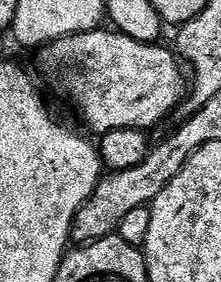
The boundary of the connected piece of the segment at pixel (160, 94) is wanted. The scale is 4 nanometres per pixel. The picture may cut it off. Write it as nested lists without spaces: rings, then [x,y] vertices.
[[[115,29],[104,30],[67,35],[39,48],[40,71],[66,98],[76,102],[89,132],[96,131],[97,136],[102,136],[107,131],[127,127],[153,129],[152,127],[158,126],[171,111],[175,112],[185,98],[186,75],[182,70],[181,60],[169,48],[168,52],[156,43],[134,41],[134,37],[121,35]]]

